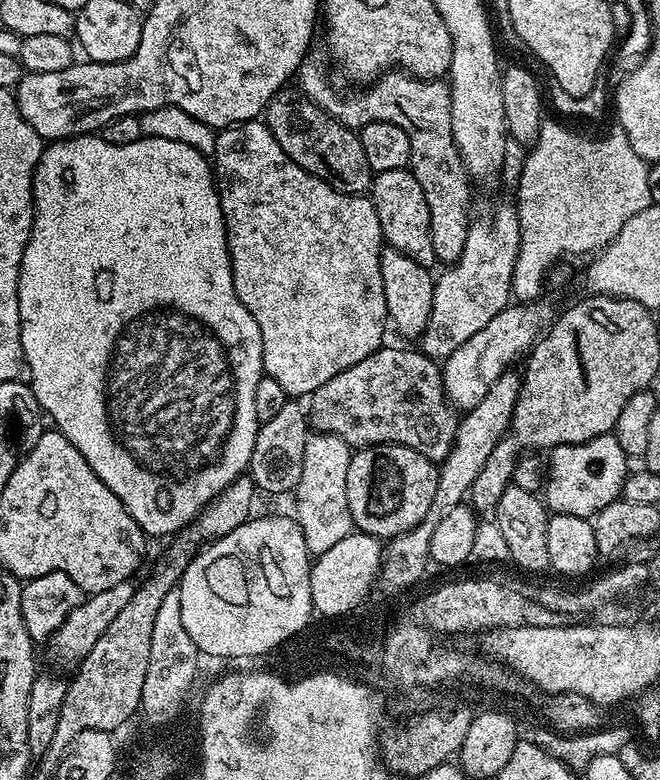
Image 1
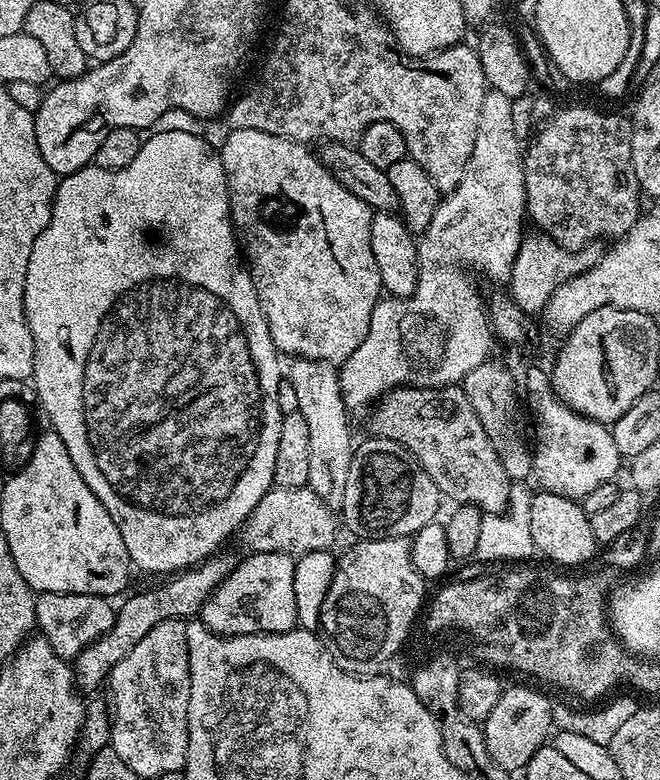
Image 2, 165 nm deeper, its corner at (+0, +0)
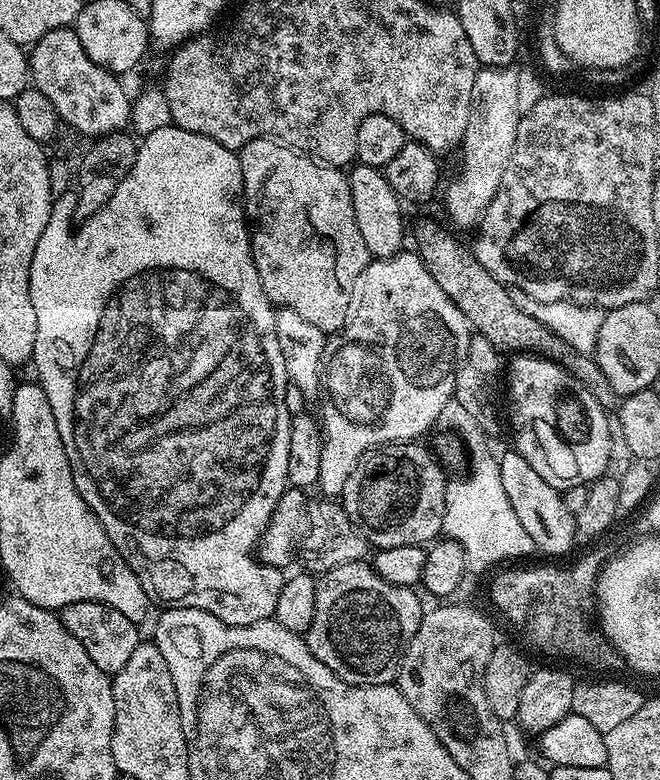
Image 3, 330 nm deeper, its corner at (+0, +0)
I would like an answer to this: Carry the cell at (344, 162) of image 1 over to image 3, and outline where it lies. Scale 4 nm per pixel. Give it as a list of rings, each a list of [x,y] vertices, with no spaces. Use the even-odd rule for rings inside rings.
[[[428,220],[418,221],[416,229],[413,232],[411,229],[410,236],[411,239],[412,236],[416,239],[415,251],[420,253],[426,270],[430,270],[430,278],[434,278],[434,282],[442,286],[446,298],[450,298],[450,302],[454,302],[454,306],[462,310],[473,333],[486,338],[486,341],[492,343],[501,353],[516,354],[523,350],[528,354],[547,356],[548,359],[563,364],[576,380],[582,382],[582,386],[586,386],[586,390],[590,390],[590,394],[594,394],[596,401],[605,410],[617,407],[616,392],[610,382],[606,382],[606,374],[602,374],[595,359],[591,355],[575,352],[542,322],[536,321],[520,304],[516,305],[517,297],[505,288],[502,282],[498,282],[498,278],[494,278],[490,270],[482,267],[482,262],[474,258],[467,243],[459,244],[450,233],[435,228]]]

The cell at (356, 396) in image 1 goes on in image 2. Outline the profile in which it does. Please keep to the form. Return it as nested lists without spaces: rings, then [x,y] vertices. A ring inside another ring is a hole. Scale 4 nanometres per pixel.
[[[397,386],[384,393],[371,412],[371,435],[402,445],[430,474],[441,497],[449,496],[457,505],[473,504],[485,514],[509,511],[513,481],[499,461],[463,387]]]

